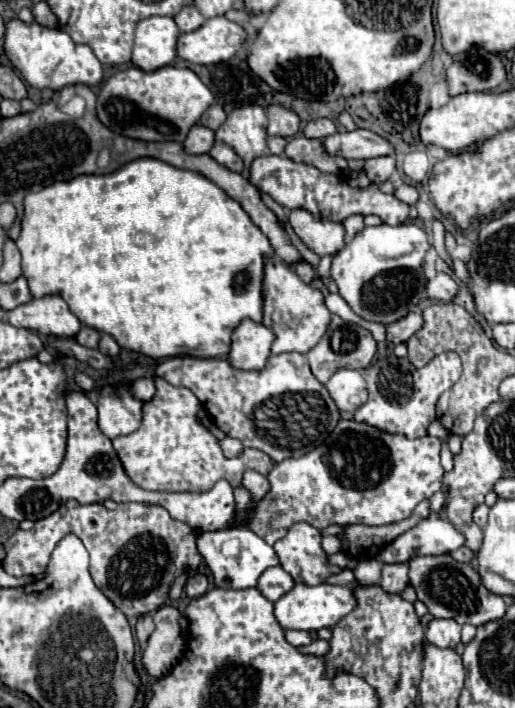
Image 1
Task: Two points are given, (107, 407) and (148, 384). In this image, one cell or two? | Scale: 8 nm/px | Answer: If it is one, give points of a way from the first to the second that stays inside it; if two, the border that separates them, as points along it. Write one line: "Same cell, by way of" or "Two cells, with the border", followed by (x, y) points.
Two cells, with the border (128, 385), (131, 394), (135, 396), (136, 399), (139, 399), (143, 402)

